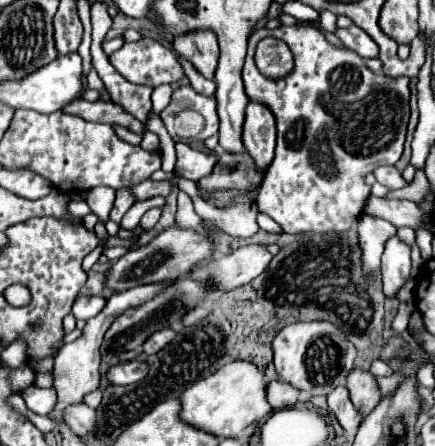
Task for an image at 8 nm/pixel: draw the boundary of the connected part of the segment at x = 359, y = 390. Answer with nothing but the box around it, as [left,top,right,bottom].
[348,369,382,417]

